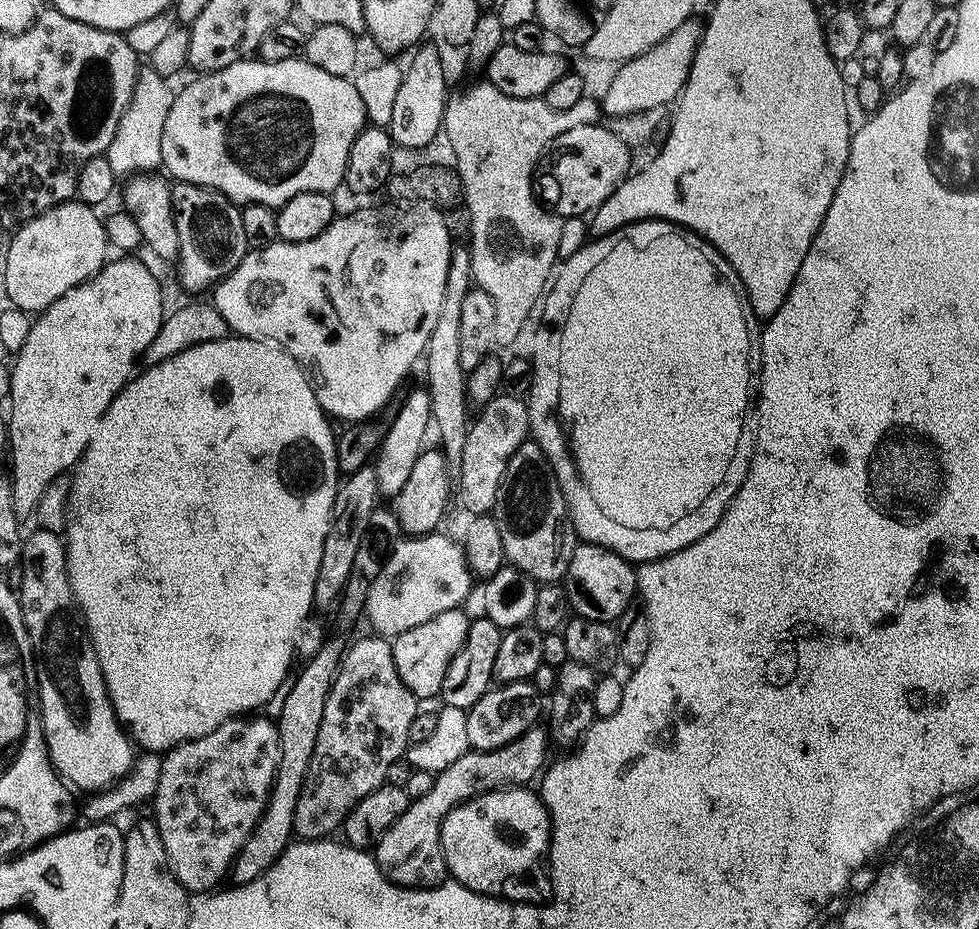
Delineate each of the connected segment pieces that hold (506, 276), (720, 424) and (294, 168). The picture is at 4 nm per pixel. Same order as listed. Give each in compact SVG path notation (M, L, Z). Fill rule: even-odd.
M484 82L484 84L458 97L457 100L455 97L455 100L449 101L448 103L442 132L445 137L448 135L448 140L452 143L452 152L456 155L454 168L461 178L463 195L466 197L466 203L468 202L468 212L472 215L472 244L470 243L470 251L472 254L472 279L475 287L481 288L486 294L490 294L490 298L494 302L494 338L499 347L508 348L511 344L519 342L520 335L523 334L524 327L527 326L528 319L532 316L532 311L534 311L535 308L537 311L537 309L541 307L542 301L549 291L550 281L554 276L554 269L561 259L560 239L564 236L564 228L560 224L563 223L561 217L553 214L547 207L542 206L541 201L538 199L537 189L534 187L534 173L537 171L538 165L543 161L546 149L554 144L562 134L568 133L570 130L577 129L580 126L598 126L603 121L603 118L603 107L594 100L584 98L580 101L580 104L574 106L573 109L566 109L564 112L553 110L545 99L542 99L541 97L536 97L534 99L515 99L513 96L502 94L502 92L492 85L491 82Z
M641 220L639 224L628 224L614 234L591 242L593 244L586 245L581 252L563 261L564 269L562 264L542 304L544 321L536 336L536 357L532 360L532 396L527 397L532 423L530 436L542 446L556 472L568 509L572 511L572 524L577 537L585 544L610 550L629 564L639 566L664 560L706 538L720 525L740 487L748 480L752 455L756 453L756 419L764 355L760 351L758 317L742 286L742 278L738 278L730 262L722 258L713 244L695 232L680 228L677 224L668 224L665 220ZM584 312L618 312L618 324L606 324L606 340L600 340L598 336L592 336L596 334L596 320L586 320Z
M304 58L287 60L277 64L248 63L252 62L231 64L228 68L223 68L221 72L201 75L196 78L200 80L194 81L181 96L179 93L173 99L172 109L166 118L166 130L162 134L163 171L173 181L182 184L197 184L203 188L212 188L216 192L222 193L223 196L227 196L237 206L261 204L273 210L284 208L286 204L290 203L292 199L298 198L299 195L310 195L312 193L335 194L334 192L338 191L339 188L343 189L345 187L346 170L350 162L350 150L354 146L356 139L359 138L360 133L364 131L369 123L367 110L364 108L357 85L351 79L328 74L326 70L308 63Z

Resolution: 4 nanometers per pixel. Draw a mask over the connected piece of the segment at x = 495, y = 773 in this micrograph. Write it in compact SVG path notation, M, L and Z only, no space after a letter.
M537 726L526 734L522 734L522 738L510 742L510 746L502 746L502 750L469 751L449 769L437 775L430 794L421 800L411 801L406 814L402 814L402 818L398 818L398 822L394 822L394 826L390 826L390 830L386 830L386 834L381 836L375 845L376 865L382 870L384 877L398 888L437 888L440 884L445 883L450 876L442 846L442 826L446 822L446 818L454 809L464 805L467 800L474 800L477 796L485 796L487 792L504 792L507 788L527 788L535 785L536 775L538 775L538 780L549 763L548 744L550 745L549 729Z

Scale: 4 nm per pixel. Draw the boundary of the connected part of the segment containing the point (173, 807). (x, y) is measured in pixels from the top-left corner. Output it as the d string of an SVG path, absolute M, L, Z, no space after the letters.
M260 718L228 720L218 726L214 734L206 734L188 744L179 744L164 756L154 797L154 823L162 834L162 846L166 846L170 870L176 875L176 881L190 894L212 894L221 887L219 884L231 873L238 854L268 809L280 761L280 729L273 721L271 724L268 720L256 719Z

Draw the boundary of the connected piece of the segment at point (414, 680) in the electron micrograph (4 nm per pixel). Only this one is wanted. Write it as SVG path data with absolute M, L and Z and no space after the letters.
M457 610L438 614L438 618L426 622L426 626L418 626L406 634L395 637L392 653L396 670L404 685L416 695L417 700L427 702L440 696L450 662L460 653L468 637L470 616L466 613L467 611Z

